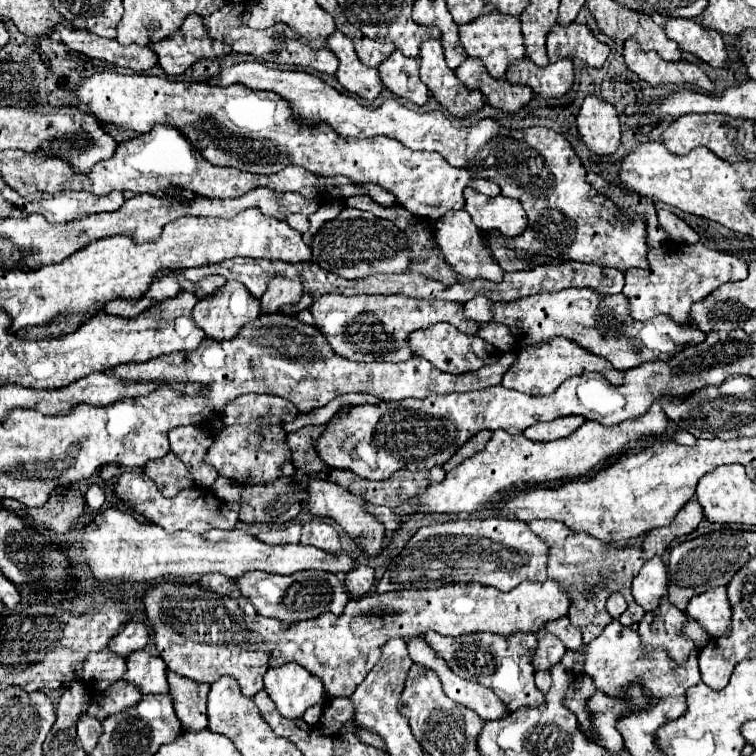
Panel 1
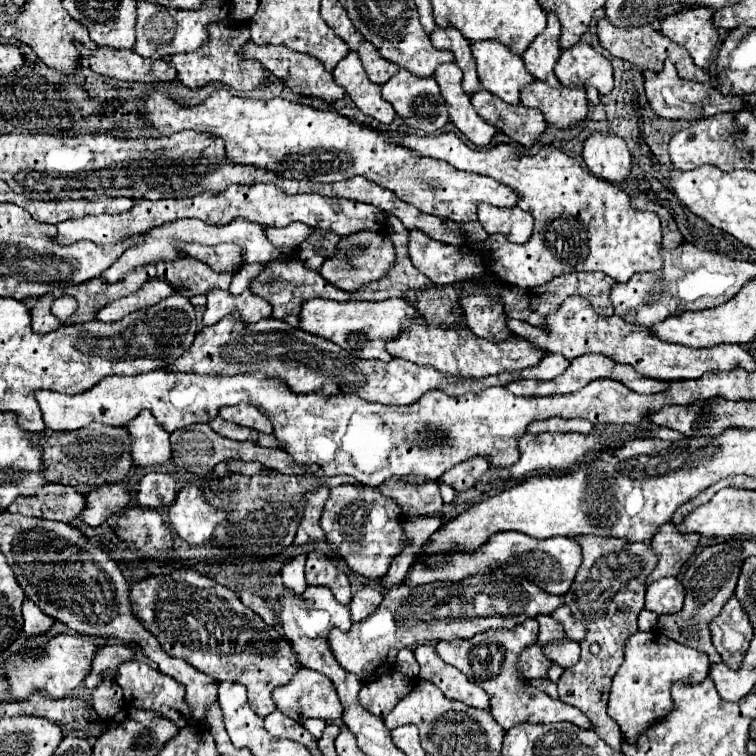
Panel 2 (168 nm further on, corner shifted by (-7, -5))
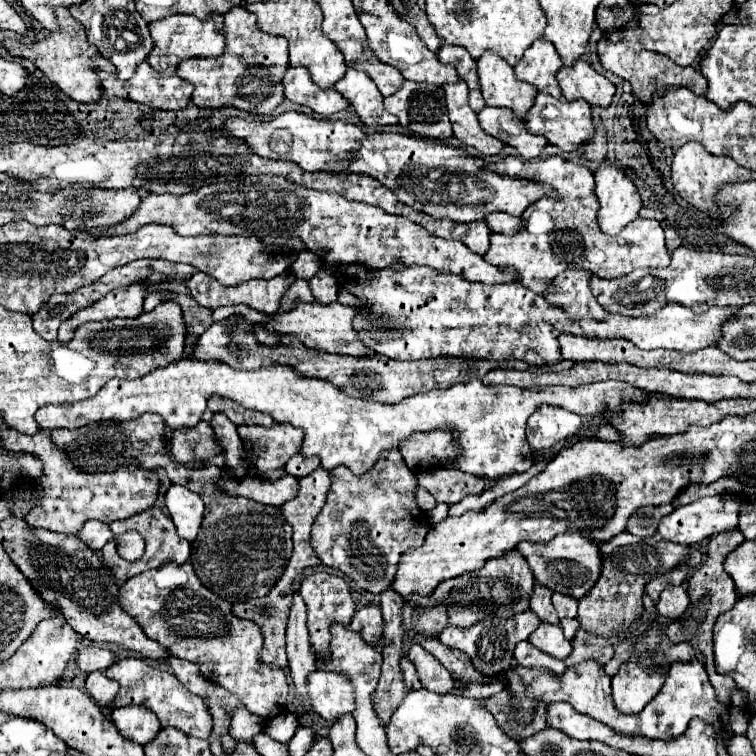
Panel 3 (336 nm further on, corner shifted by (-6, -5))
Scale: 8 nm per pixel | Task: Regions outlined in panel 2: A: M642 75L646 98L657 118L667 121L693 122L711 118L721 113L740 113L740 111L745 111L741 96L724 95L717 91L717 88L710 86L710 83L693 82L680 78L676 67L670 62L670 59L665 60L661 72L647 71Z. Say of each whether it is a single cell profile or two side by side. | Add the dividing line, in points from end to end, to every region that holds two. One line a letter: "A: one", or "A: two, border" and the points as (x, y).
A: one

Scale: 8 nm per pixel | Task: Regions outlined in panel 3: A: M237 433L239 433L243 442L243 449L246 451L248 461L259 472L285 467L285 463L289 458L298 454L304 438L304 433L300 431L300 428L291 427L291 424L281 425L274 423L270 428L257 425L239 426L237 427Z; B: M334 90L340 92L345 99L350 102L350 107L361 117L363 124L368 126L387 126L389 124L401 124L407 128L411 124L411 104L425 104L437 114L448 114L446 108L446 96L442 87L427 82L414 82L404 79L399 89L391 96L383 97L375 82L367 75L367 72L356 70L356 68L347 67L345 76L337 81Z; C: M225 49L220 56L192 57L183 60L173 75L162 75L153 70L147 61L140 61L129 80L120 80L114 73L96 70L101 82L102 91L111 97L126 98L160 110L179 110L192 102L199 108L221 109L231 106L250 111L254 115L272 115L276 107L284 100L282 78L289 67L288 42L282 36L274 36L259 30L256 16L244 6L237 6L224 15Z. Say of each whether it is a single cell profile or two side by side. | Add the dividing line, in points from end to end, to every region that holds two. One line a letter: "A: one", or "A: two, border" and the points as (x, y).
A: one
B: two, border (384, 97), (384, 108), (392, 113), (398, 122)
C: two, border (176, 72), (191, 85), (193, 89), (191, 101)

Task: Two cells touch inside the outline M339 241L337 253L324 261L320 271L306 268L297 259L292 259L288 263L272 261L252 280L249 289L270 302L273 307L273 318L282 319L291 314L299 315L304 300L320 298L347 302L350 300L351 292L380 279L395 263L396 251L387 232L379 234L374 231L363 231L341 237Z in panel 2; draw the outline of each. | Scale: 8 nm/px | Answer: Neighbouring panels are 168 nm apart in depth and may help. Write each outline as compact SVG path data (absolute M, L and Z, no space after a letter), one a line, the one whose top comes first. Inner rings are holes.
M363 231L341 237L339 241L337 253L324 261L319 274L332 286L345 292L354 292L357 288L363 288L380 279L395 263L396 251L387 232L379 234L374 231Z
M292 259L288 263L282 261L272 261L260 271L259 275L252 280L250 288L254 294L265 298L273 307L273 318L282 319L284 316L293 314L299 315L304 300L320 298L334 300L335 302L347 302L351 293L345 292L332 286L328 281L320 276L319 271L311 270L303 266L297 259Z

